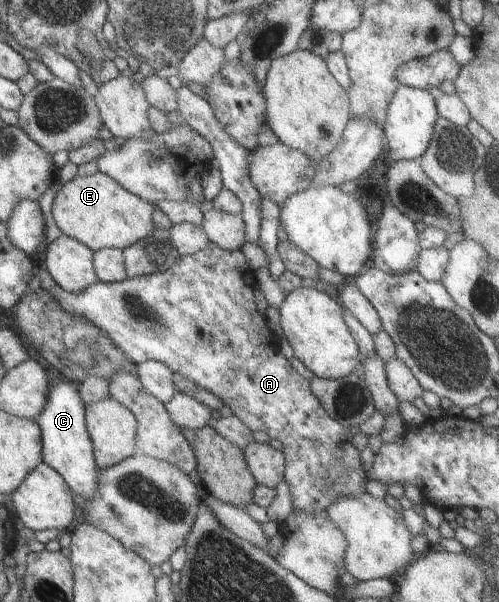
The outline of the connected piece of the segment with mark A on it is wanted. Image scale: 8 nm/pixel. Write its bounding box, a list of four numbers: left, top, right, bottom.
[32,243,365,513]

